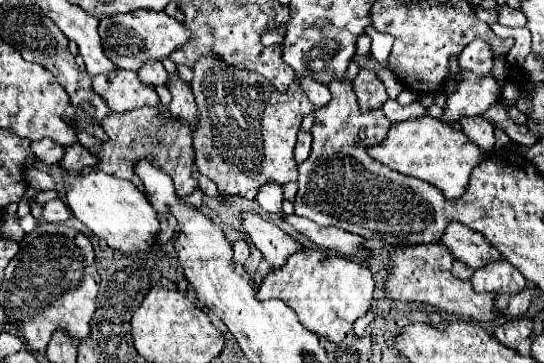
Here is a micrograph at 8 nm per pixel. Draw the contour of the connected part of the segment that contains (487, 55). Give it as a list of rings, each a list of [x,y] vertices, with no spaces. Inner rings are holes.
[[[481,39],[473,41],[459,53],[459,69],[461,71],[473,71],[477,75],[487,75],[493,67],[493,53],[489,45]]]

